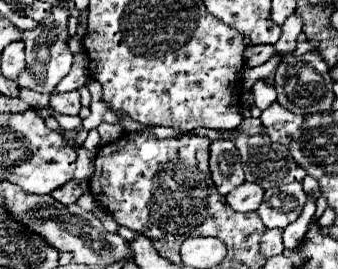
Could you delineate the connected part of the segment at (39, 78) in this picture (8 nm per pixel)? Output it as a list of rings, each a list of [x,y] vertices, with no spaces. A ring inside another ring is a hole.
[[[63,25],[49,27],[51,31],[51,43],[45,43],[47,37],[37,35],[35,39],[25,41],[27,51],[27,67],[21,71],[21,77],[17,79],[19,87],[33,89],[39,93],[55,93],[55,87],[59,81],[69,73],[73,53],[69,51],[69,29]]]

